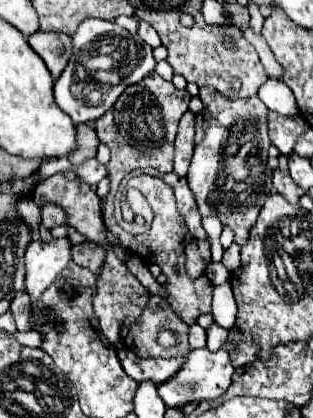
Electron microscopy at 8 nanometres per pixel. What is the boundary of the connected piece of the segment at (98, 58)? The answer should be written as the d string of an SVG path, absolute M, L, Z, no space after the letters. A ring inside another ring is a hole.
M104 19L82 21L78 31L72 35L72 43L74 43L74 53L70 63L62 71L60 79L54 83L54 99L58 107L66 115L70 115L74 125L100 119L108 109L112 109L112 105L128 85L142 81L156 67L152 47L144 43L138 35L132 35L120 25L116 25L114 21L104 21ZM84 59L94 61L94 65L98 65L94 73L86 71L82 63Z

